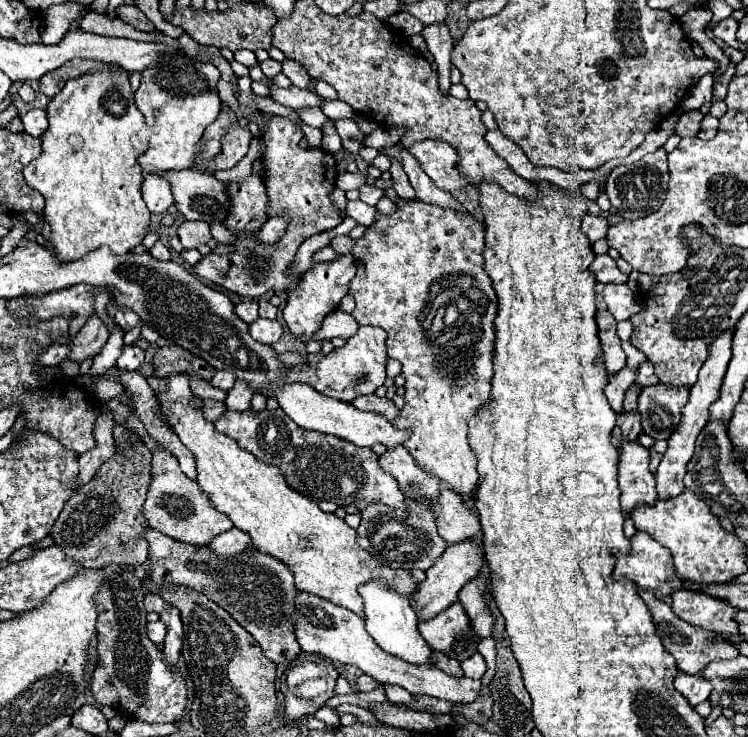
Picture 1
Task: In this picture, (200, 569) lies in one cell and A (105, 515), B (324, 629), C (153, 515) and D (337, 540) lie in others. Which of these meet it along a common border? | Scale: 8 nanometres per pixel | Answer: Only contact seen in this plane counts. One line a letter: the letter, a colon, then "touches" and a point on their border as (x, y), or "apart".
A: touches (147, 542)
B: touches (296, 622)
C: touches (176, 539)
D: touches (281, 561)

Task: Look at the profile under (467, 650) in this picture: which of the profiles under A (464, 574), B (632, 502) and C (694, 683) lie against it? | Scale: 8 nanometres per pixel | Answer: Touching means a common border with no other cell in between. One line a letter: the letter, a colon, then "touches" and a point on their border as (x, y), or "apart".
A: touches (439, 613)
B: apart
C: apart

